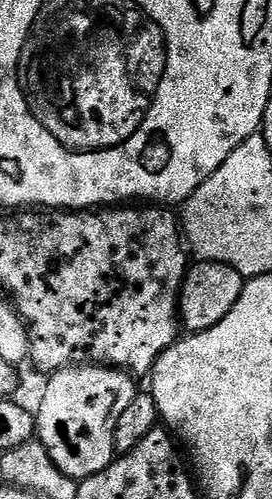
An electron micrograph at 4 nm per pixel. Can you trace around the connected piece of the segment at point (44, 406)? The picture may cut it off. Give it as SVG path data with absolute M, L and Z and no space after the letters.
M90 365L85 369L63 369L51 374L47 379L50 380L42 391L42 400L39 401L38 407L36 406L37 442L44 445L55 465L70 479L81 481L106 471L116 458L114 449L116 421L120 421L120 413L124 413L124 409L132 405L136 394L135 380L125 371L97 365Z

